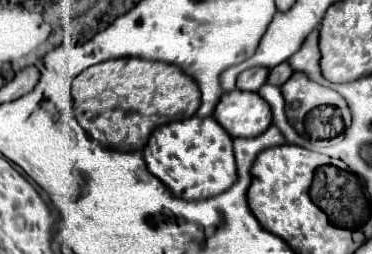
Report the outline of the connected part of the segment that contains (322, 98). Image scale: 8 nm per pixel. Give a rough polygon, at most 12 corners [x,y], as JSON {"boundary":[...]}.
{"boundary":[[303,72],[281,86],[285,114],[311,142],[339,138],[351,110]]}

